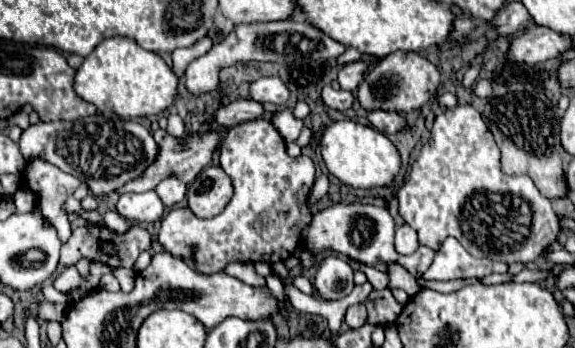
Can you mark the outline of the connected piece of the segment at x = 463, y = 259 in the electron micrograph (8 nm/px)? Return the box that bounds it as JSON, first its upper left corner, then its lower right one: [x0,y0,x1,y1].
[424,238,506,280]

